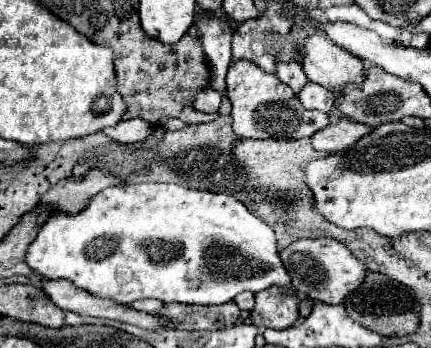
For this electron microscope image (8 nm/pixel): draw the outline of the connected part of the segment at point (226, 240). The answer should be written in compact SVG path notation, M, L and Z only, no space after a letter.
M135 184L135 186L113 186L107 190L101 190L97 196L89 198L87 206L79 214L51 216L41 226L37 238L31 242L25 260L37 274L41 274L45 278L51 278L51 280L65 278L65 280L73 282L77 288L91 292L93 296L109 298L119 304L129 304L129 302L135 302L141 298L157 298L161 302L181 302L181 304L225 304L225 302L231 302L239 292L245 292L245 290L249 290L253 294L273 288L273 286L281 288L281 290L293 290L291 278L289 278L289 274L279 258L279 252L277 252L275 234L263 220L253 216L237 198L233 198L229 194L215 194L209 190L189 190L189 188L183 188L177 184Z

